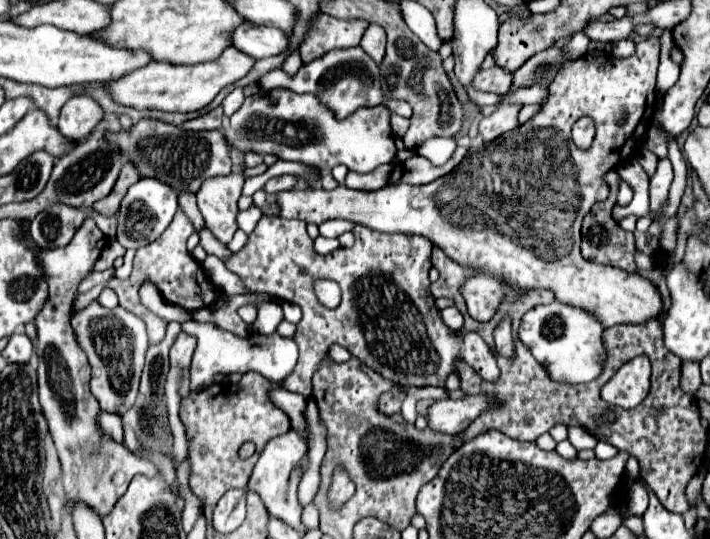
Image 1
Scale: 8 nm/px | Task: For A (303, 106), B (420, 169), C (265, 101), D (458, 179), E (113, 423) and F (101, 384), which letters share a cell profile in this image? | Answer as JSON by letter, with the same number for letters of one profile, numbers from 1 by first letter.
{"A":1,"B":2,"C":1,"D":3,"E":4,"F":5}

